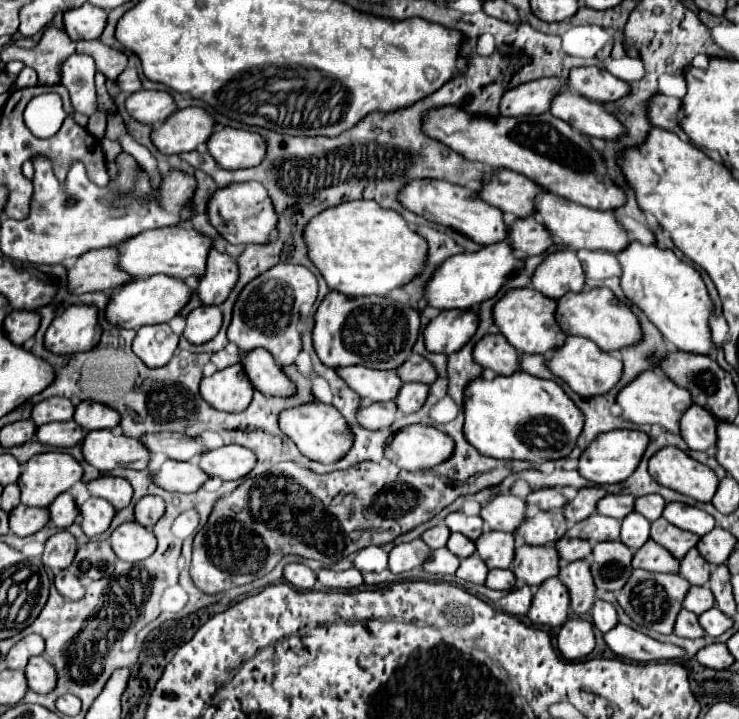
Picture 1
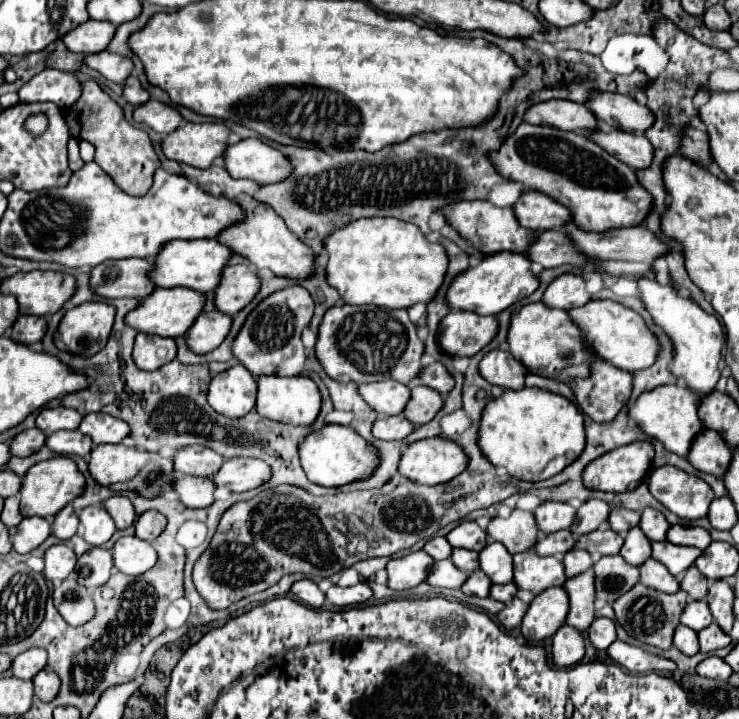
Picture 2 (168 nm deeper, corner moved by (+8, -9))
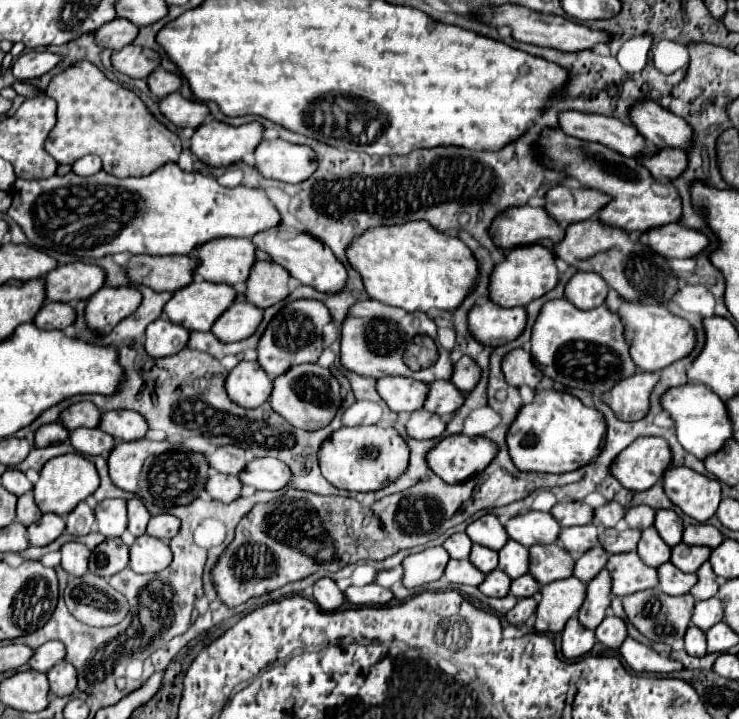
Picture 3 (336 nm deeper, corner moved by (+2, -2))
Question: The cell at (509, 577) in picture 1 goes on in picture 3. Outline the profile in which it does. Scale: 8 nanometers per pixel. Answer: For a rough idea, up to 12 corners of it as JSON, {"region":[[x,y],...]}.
{"region":[[529,573],[513,579],[511,595],[533,597],[539,583]]}

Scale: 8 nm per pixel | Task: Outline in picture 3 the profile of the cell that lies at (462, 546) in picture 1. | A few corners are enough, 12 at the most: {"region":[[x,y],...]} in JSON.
{"region":[[473,545],[469,561],[483,573],[497,569],[497,551]]}

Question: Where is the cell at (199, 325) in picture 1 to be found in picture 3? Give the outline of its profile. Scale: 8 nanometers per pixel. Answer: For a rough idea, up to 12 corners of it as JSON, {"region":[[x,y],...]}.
{"region":[[233,303],[213,325],[223,343],[251,337],[263,309]]}

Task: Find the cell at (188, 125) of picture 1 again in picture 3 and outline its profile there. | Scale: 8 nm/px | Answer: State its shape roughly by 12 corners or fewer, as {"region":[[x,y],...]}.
{"region":[[209,121],[191,151],[205,165],[229,167],[253,153],[263,125]]}

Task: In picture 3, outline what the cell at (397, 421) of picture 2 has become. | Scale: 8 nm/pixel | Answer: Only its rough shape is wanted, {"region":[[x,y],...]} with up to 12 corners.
{"region":[[425,409],[411,413],[405,425],[413,439],[441,437],[445,421]]}

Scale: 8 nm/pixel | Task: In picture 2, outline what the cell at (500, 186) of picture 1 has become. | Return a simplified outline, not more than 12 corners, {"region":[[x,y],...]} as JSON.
{"region":[[537,190],[513,204],[517,222],[533,232],[571,220],[565,206]]}

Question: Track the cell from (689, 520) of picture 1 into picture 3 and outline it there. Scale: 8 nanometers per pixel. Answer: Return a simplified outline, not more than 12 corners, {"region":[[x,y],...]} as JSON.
{"region":[[697,523],[685,527],[687,545],[715,549],[723,541],[719,529]]}

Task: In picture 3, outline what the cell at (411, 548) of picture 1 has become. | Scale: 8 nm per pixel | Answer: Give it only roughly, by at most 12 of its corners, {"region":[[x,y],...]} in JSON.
{"region":[[443,547],[405,557],[407,589],[441,579],[451,557]]}

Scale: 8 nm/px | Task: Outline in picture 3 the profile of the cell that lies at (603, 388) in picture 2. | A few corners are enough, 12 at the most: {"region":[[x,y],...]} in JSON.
{"region":[[637,371],[605,401],[621,421],[649,413],[659,373]]}

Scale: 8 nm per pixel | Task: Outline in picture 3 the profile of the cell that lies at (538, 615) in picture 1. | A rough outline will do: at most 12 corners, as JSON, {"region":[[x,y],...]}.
{"region":[[577,577],[541,589],[535,629],[561,633],[585,601]]}

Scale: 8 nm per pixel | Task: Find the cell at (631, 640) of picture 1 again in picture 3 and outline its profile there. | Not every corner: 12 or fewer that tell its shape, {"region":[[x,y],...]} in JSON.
{"region":[[631,637],[619,651],[635,673],[673,673],[679,661]]}

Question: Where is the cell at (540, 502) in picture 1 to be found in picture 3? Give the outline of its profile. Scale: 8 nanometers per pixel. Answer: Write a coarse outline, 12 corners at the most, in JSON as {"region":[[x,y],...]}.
{"region":[[583,501],[557,503],[551,515],[561,527],[589,525],[593,507]]}

